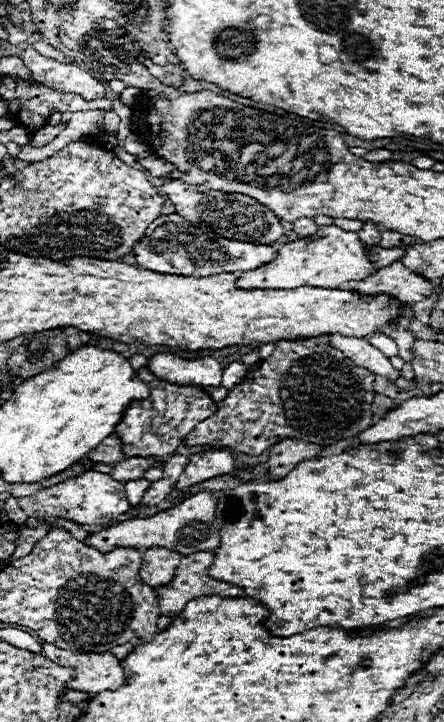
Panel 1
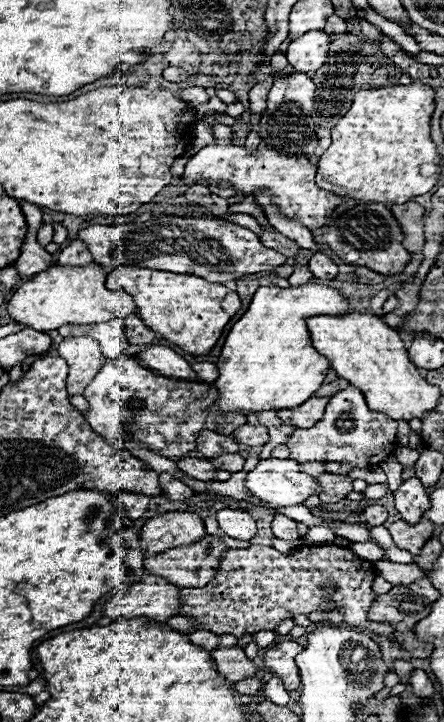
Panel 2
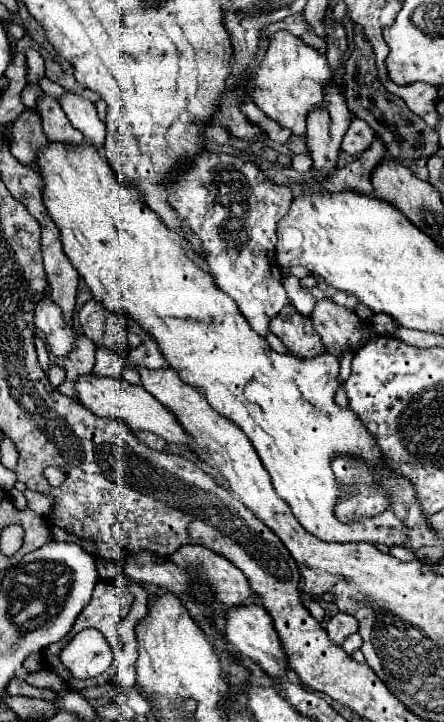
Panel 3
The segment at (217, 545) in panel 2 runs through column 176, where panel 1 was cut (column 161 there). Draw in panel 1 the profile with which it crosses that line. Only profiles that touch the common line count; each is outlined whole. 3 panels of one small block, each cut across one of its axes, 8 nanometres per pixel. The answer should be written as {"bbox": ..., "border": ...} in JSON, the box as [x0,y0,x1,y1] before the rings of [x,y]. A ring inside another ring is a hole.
{"bbox":[140,548,182,588],"border":[[[148,548],[142,552],[142,568],[140,578],[144,584],[152,588],[166,586],[172,578],[182,560],[182,554],[170,552],[168,548]]]}

